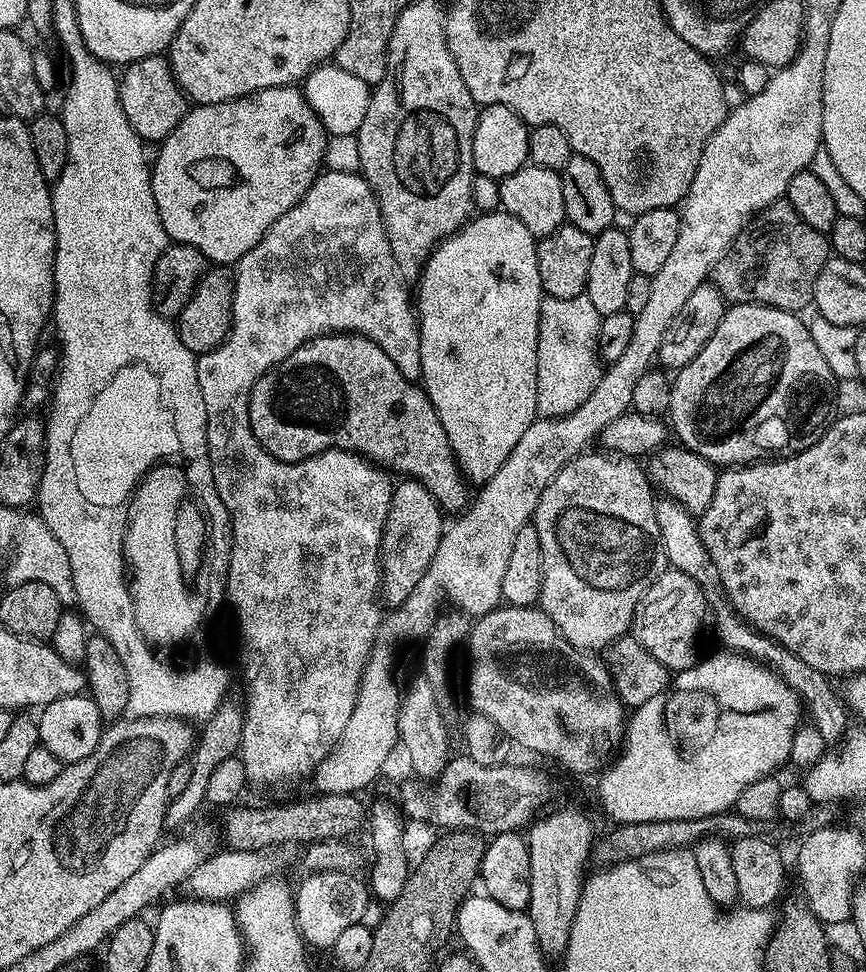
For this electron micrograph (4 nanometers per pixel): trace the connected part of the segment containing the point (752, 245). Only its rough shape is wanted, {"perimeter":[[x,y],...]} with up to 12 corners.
{"perimeter":[[787,199],[760,209],[712,267],[732,304],[803,313],[825,233]]}

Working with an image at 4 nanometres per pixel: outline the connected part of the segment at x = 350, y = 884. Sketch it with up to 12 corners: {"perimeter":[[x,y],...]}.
{"perimeter":[[313,871],[294,892],[309,949],[331,950],[368,912],[370,888]]}

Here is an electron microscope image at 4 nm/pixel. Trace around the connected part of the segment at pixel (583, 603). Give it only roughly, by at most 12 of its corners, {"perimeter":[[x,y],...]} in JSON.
{"perimeter":[[639,459],[542,490],[539,607],[574,645],[631,629],[668,556]]}

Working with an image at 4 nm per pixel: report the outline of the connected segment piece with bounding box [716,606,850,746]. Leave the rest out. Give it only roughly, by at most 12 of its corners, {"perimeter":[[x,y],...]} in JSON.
{"perimeter":[[731,607],[717,614],[725,649],[779,672],[812,711],[825,745],[849,735],[849,709],[829,677]]}

